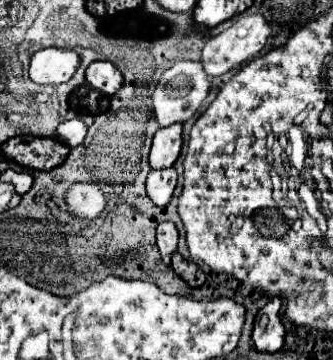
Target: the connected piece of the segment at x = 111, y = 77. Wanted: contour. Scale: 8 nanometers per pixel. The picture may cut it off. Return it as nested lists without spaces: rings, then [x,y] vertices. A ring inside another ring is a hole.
[[[95,61],[85,71],[87,83],[95,87],[97,91],[103,91],[107,95],[115,95],[119,87],[123,85],[123,73],[109,61]]]

